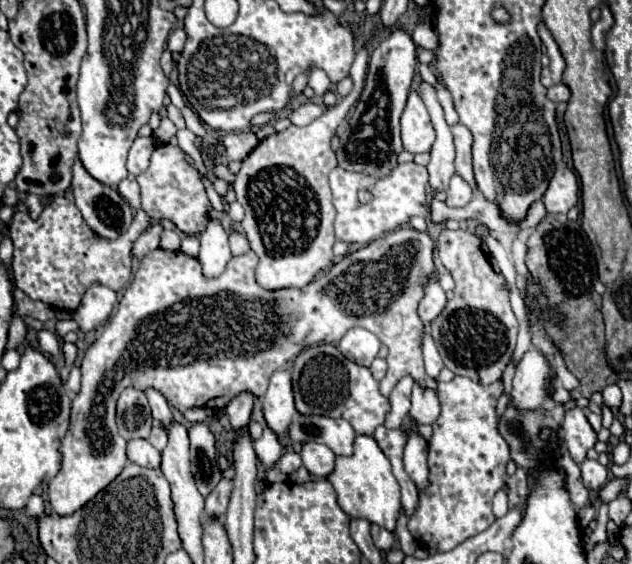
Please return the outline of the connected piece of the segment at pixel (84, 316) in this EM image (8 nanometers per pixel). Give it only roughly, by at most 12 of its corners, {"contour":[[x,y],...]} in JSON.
{"contour":[[91,284],[73,318],[91,332],[109,318],[117,296]]}

